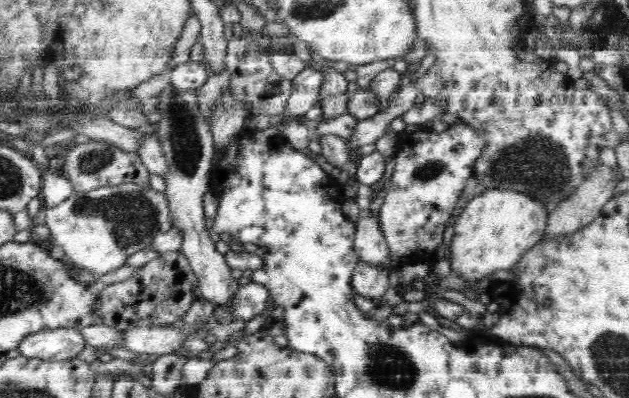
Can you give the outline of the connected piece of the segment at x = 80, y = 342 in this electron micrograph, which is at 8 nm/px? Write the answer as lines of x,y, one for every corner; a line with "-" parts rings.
59,328
28,335
18,349
30,358
60,361
76,357
86,344
86,337
76,328

